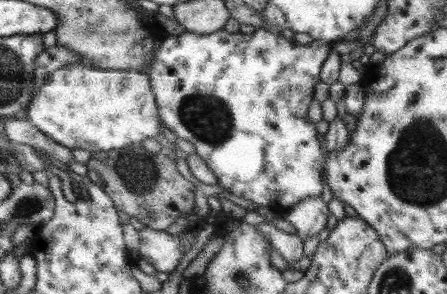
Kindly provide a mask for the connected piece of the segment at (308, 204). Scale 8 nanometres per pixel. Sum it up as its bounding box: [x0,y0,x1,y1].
[284,196,331,242]

